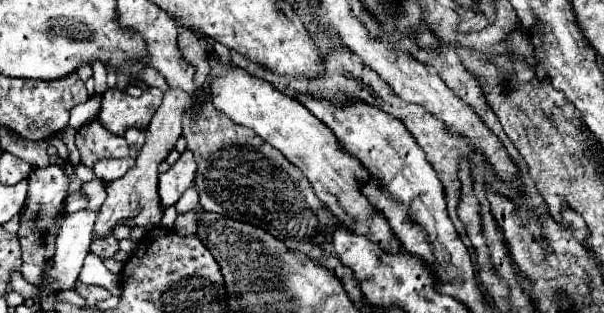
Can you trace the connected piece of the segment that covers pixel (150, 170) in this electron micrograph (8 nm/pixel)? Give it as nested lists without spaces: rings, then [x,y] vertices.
[[[169,89],[163,97],[161,107],[157,109],[157,113],[153,115],[147,133],[145,133],[145,143],[141,145],[137,159],[135,159],[135,167],[131,167],[121,179],[115,179],[113,183],[107,185],[107,199],[101,207],[101,213],[95,221],[95,235],[105,235],[109,233],[117,223],[131,223],[131,227],[139,225],[139,227],[159,227],[161,217],[163,217],[163,209],[159,205],[159,193],[157,193],[157,177],[159,177],[159,163],[165,161],[165,157],[169,155],[169,151],[175,147],[177,139],[181,137],[181,117],[185,113],[185,109],[189,109],[193,105],[191,95],[187,95],[185,91],[179,89]]]

